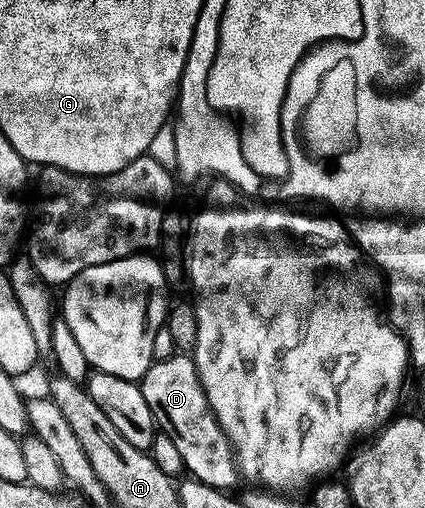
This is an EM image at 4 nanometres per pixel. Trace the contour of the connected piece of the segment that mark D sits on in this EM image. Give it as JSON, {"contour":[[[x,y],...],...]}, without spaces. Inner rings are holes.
{"contour":[[[174,355],[162,361],[154,361],[153,366],[141,376],[139,384],[158,428],[170,437],[182,455],[184,468],[193,472],[190,474],[196,480],[210,485],[212,489],[232,490],[232,485],[237,481],[238,458],[233,442],[211,411],[211,403],[203,391],[203,383],[192,356]]]}

